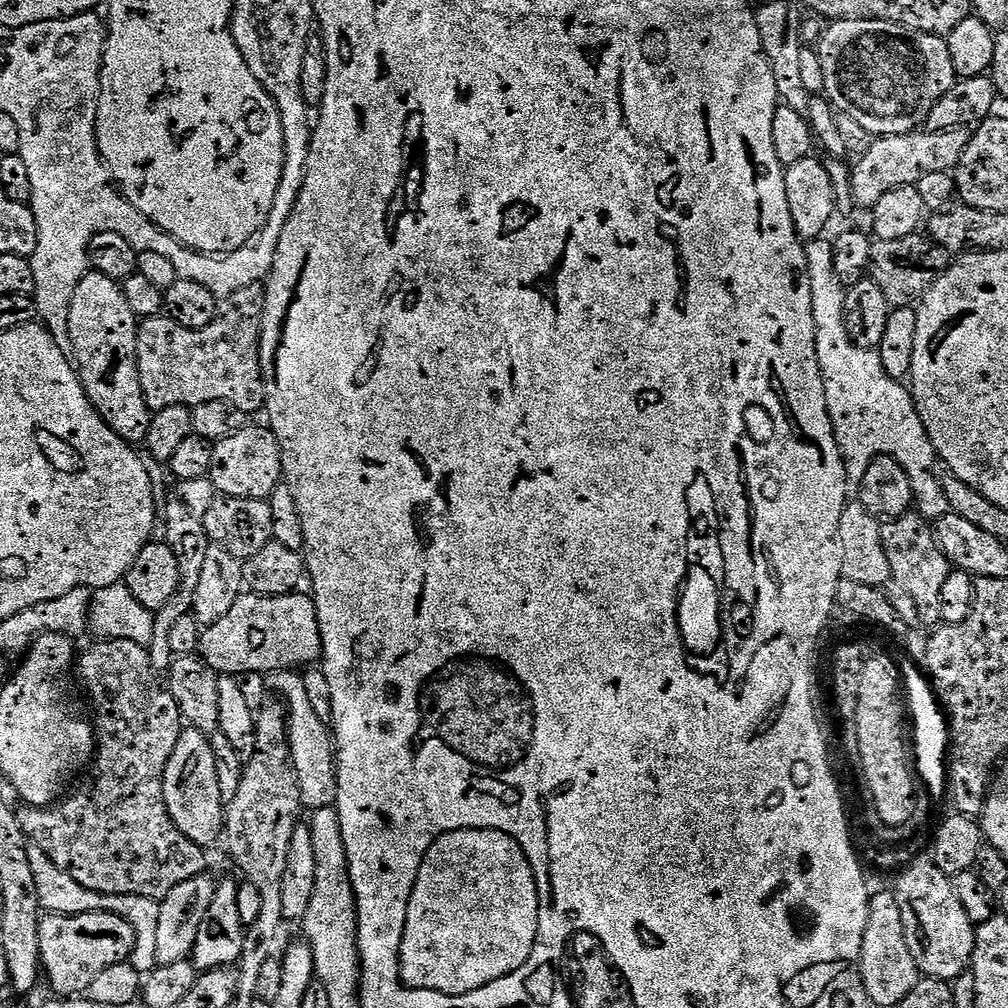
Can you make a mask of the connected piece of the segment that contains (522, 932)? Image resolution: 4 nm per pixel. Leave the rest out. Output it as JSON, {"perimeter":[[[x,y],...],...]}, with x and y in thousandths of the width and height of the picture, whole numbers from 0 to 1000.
{"perimeter":[[[492,819],[449,821],[430,835],[415,863],[407,899],[403,899],[397,973],[405,980],[457,988],[510,966],[530,942],[535,902],[536,888],[530,863],[510,830]]]}

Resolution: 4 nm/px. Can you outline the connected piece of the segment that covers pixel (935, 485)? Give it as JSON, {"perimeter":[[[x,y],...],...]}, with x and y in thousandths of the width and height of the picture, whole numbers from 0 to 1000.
{"perimeter":[[[804,272],[812,363],[815,363],[819,407],[839,462],[839,474],[842,481],[851,482],[855,478],[855,470],[859,470],[869,452],[883,452],[893,459],[895,466],[899,466],[899,474],[903,474],[908,507],[918,516],[928,518],[942,506],[934,469],[929,469],[929,447],[919,431],[919,423],[915,423],[915,415],[911,415],[904,388],[894,378],[879,371],[870,346],[851,343],[843,331],[839,331],[838,289],[831,272]]]}

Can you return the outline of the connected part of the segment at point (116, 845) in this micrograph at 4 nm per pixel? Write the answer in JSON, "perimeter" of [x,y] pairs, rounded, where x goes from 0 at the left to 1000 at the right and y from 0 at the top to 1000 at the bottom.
{"perimeter":[[[100,634],[95,637],[92,643],[87,643],[84,647],[78,648],[77,667],[78,663],[79,675],[83,678],[84,685],[87,686],[87,694],[91,697],[92,708],[90,707],[90,709],[93,711],[95,744],[93,753],[89,758],[91,771],[72,790],[70,788],[64,789],[63,793],[49,801],[21,801],[18,806],[20,818],[24,828],[28,830],[31,836],[36,837],[42,843],[42,847],[46,847],[50,851],[50,855],[54,855],[54,859],[58,859],[60,863],[69,867],[69,871],[73,871],[73,875],[85,879],[87,883],[100,885],[103,889],[150,889],[152,893],[158,895],[163,892],[165,887],[169,887],[169,883],[173,883],[173,879],[177,879],[193,869],[203,868],[205,861],[202,860],[206,857],[205,851],[202,850],[203,842],[197,837],[188,835],[188,831],[185,831],[185,827],[181,827],[181,823],[177,823],[177,819],[173,819],[173,812],[169,812],[169,808],[165,804],[165,792],[163,791],[165,756],[169,756],[169,748],[173,748],[173,740],[181,725],[181,711],[177,704],[177,696],[173,696],[173,692],[161,678],[160,672],[151,663],[146,642],[135,637]]]}

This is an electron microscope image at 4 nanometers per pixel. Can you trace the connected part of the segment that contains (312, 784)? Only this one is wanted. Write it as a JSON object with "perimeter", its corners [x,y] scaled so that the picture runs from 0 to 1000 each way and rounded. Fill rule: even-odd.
{"perimeter":[[[297,666],[267,667],[264,675],[275,687],[286,706],[286,739],[290,749],[290,759],[296,768],[298,797],[303,803],[327,802],[333,796],[333,748],[331,730],[326,719],[315,712],[304,689],[304,677]]]}

